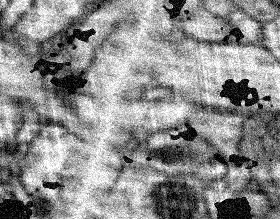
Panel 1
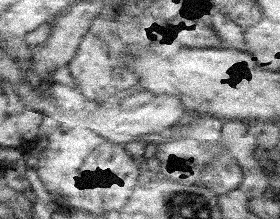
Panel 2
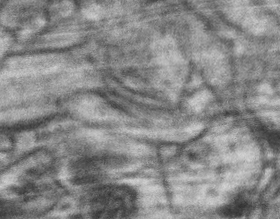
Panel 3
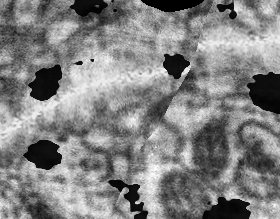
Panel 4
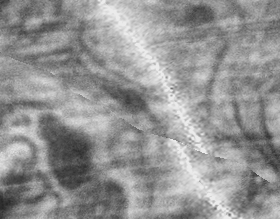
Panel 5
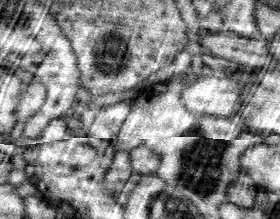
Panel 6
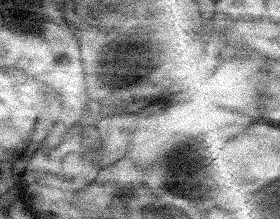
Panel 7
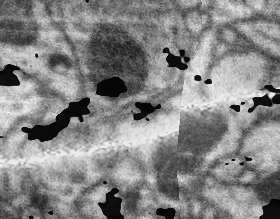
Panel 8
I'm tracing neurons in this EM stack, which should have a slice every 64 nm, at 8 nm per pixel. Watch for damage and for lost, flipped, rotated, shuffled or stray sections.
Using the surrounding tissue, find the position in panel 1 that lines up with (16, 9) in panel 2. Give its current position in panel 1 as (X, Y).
(32, 17)

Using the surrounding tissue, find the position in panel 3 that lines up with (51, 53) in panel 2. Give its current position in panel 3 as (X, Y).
(207, 52)

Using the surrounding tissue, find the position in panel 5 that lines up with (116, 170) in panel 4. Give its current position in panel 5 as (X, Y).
(153, 142)

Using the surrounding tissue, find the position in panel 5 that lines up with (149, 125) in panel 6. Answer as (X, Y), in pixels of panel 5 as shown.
(97, 112)

